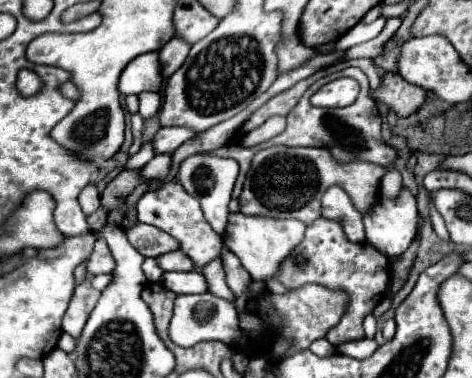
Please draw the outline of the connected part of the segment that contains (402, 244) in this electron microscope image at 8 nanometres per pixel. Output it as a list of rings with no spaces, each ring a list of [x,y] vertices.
[[[404,187],[402,197],[396,197],[394,201],[386,201],[386,197],[380,197],[378,205],[374,205],[374,209],[368,209],[362,215],[362,219],[364,219],[364,227],[366,227],[366,243],[376,247],[386,257],[398,257],[408,249],[408,245],[412,243],[412,239],[418,233],[420,215],[416,197]]]

